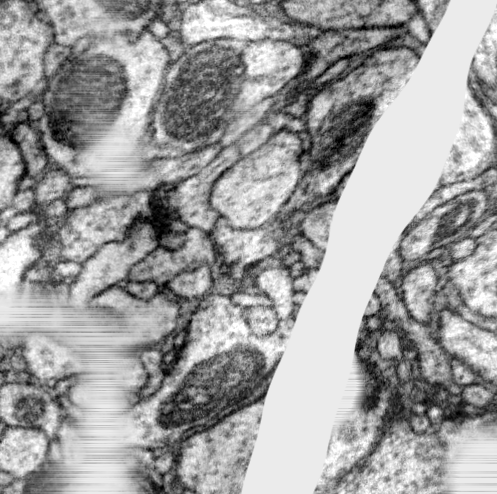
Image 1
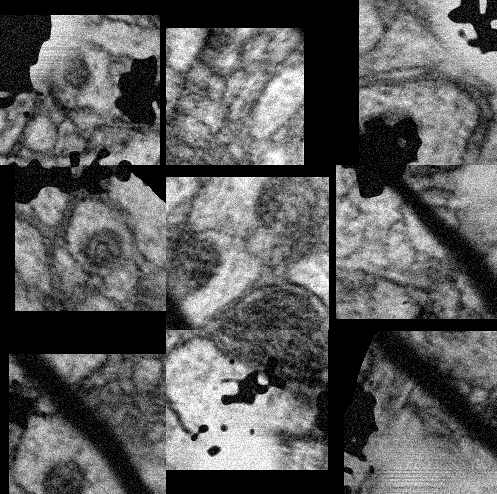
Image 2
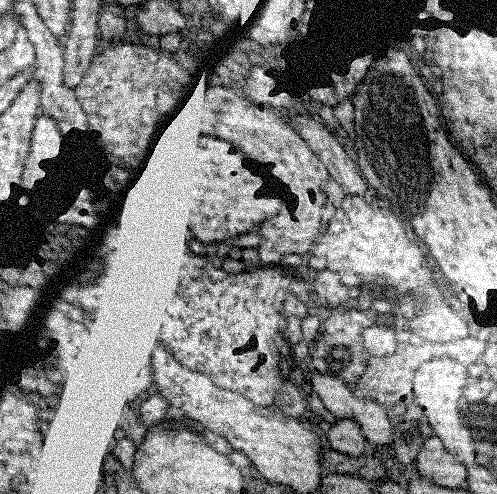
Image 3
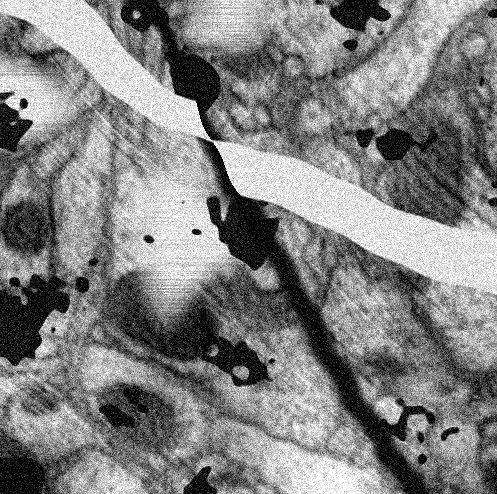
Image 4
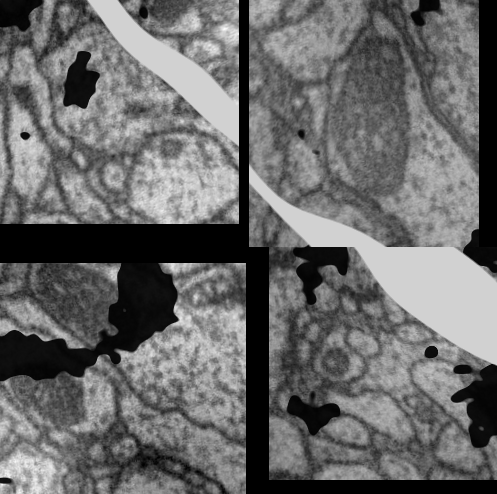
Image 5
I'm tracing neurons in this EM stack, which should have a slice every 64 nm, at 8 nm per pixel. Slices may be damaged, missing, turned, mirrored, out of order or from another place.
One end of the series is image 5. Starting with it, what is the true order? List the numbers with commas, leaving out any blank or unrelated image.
5, 3, 4, 1, 2

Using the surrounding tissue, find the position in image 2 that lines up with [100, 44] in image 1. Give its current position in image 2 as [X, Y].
[223, 232]

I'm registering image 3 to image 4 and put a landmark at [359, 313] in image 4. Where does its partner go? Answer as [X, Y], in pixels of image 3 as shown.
[359, 242]

